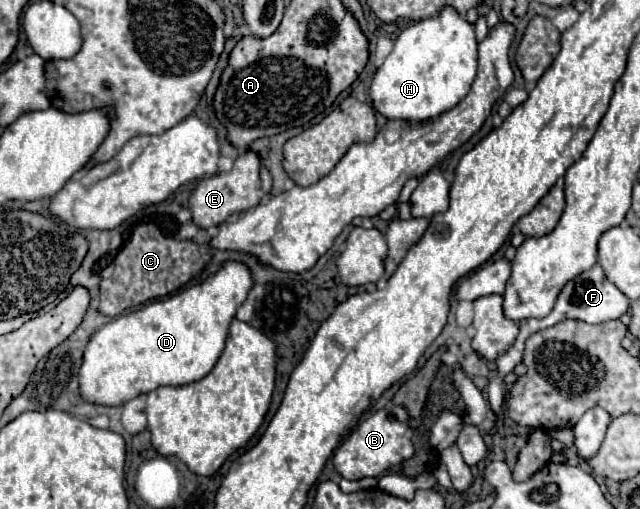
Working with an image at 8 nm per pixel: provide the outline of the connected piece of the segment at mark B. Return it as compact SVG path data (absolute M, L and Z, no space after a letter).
M401 405L383 407L363 421L349 433L349 437L337 447L333 455L333 465L339 475L345 479L363 479L363 477L379 477L393 465L409 459L414 454L412 436L414 430L409 426L409 413Z

